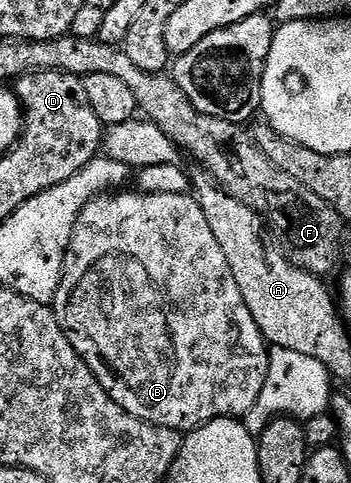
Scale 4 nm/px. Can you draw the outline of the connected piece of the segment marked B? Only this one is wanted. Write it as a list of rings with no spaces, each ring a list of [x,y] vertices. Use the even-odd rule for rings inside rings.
[[[122,189],[117,193],[98,195],[84,207],[76,221],[76,229],[72,233],[70,248],[66,251],[66,270],[53,301],[54,316],[64,329],[68,341],[76,349],[76,353],[92,369],[92,373],[100,381],[100,385],[132,417],[151,423],[157,427],[167,427],[170,431],[189,433],[217,419],[238,419],[246,416],[256,405],[256,397],[260,397],[260,389],[264,389],[264,377],[268,377],[268,357],[270,352],[266,338],[260,333],[256,321],[252,321],[252,313],[248,313],[248,305],[244,305],[244,297],[240,297],[240,289],[236,285],[236,277],[232,277],[232,269],[228,269],[228,261],[224,258],[224,249],[220,249],[220,241],[216,241],[208,220],[204,217],[204,209],[200,209],[198,200],[193,194],[173,195],[170,191],[158,191],[155,195],[141,195],[138,191]]]

